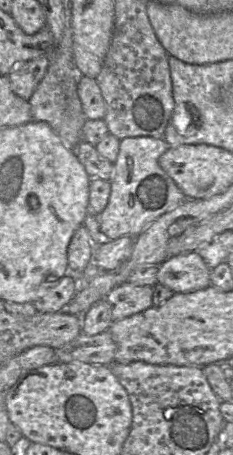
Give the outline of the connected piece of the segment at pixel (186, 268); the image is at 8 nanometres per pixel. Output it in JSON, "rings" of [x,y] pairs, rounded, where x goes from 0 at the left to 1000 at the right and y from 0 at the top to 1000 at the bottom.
{"rings":[[[845,552],[725,565],[682,582],[674,622],[747,644],[807,644],[901,629],[906,591]]]}

